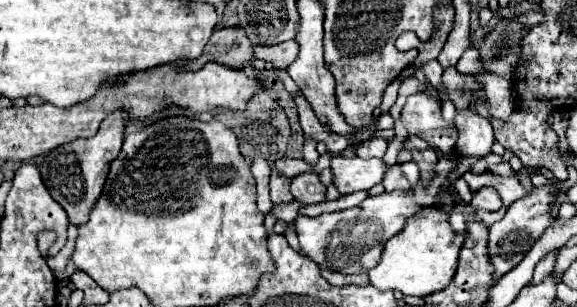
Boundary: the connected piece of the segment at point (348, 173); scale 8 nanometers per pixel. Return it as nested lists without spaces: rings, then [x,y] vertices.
[[[332,155],[330,169],[332,169],[332,175],[334,175],[332,183],[340,191],[340,195],[366,191],[366,189],[374,187],[376,183],[380,183],[384,173],[388,171],[388,167],[382,163],[382,159],[360,159],[360,157],[350,157],[348,159],[348,157],[342,157],[342,155]]]

